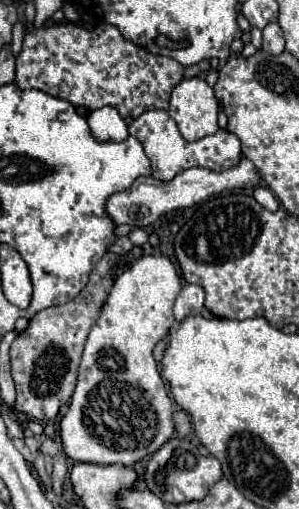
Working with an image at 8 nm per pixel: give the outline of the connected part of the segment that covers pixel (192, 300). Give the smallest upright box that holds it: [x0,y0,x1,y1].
[174,283,204,321]

